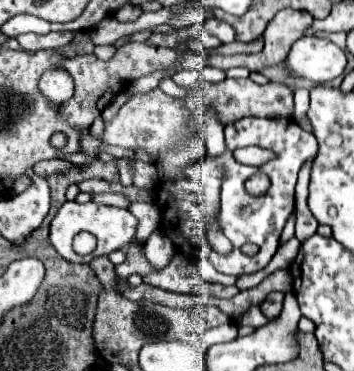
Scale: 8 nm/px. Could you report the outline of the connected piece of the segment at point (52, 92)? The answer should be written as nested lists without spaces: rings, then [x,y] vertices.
[[[48,70],[40,78],[40,90],[58,106],[74,94],[74,80],[66,74],[66,70]]]

